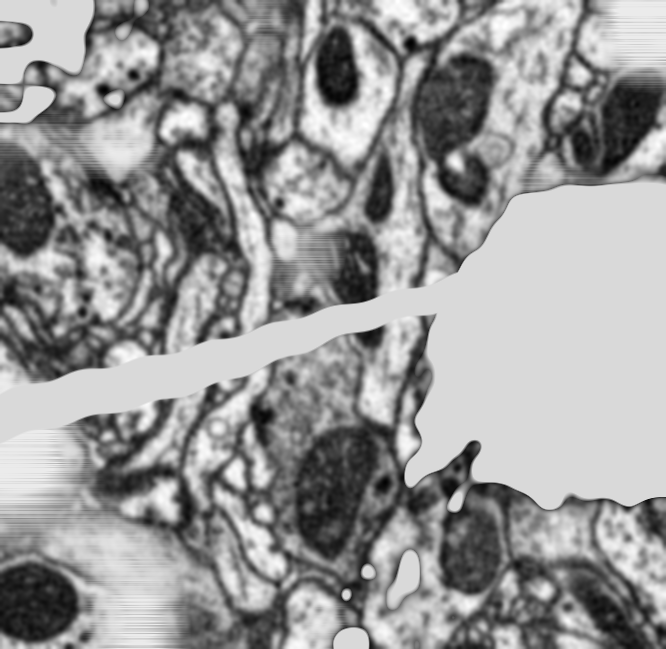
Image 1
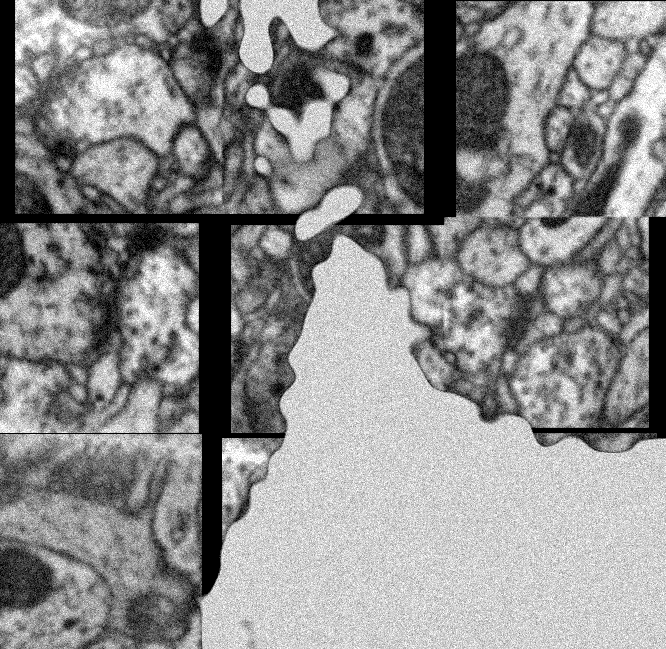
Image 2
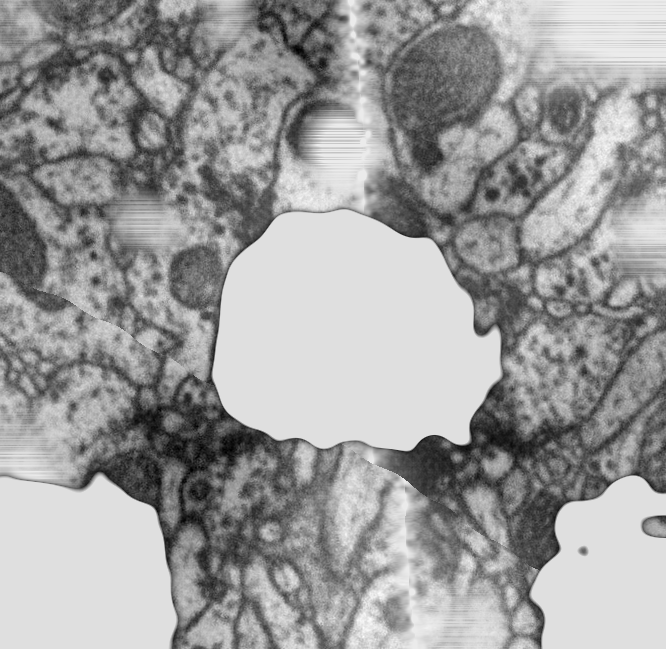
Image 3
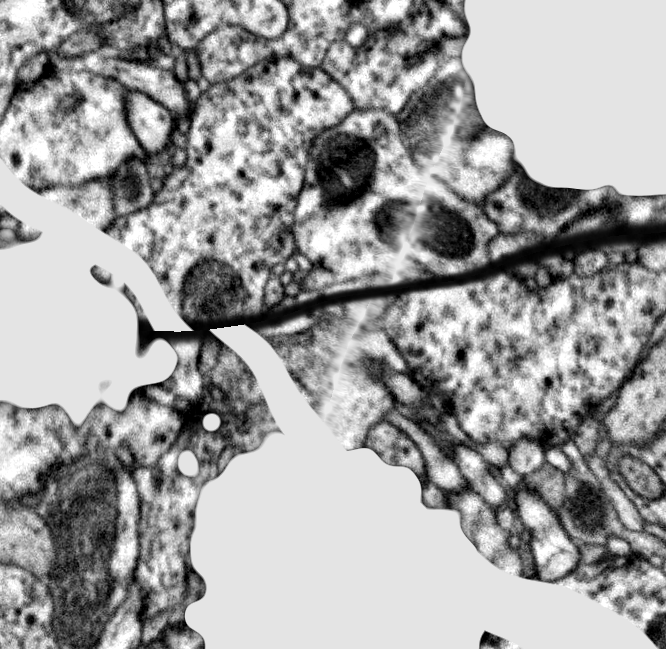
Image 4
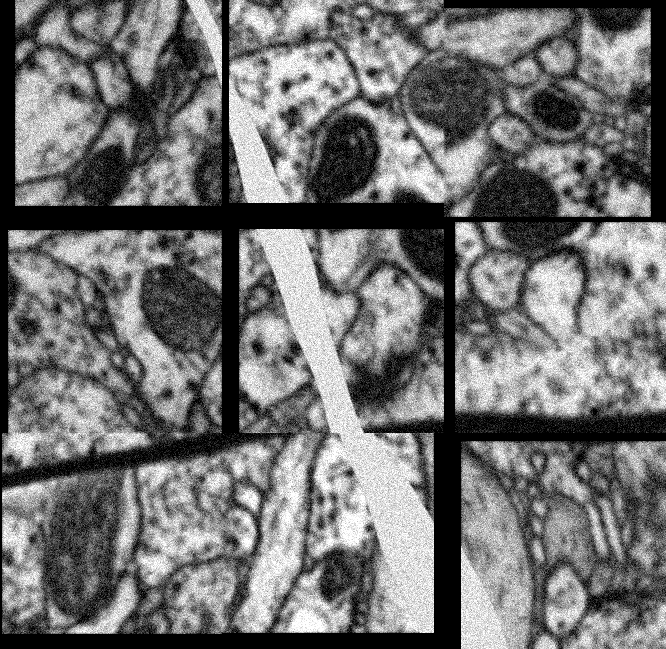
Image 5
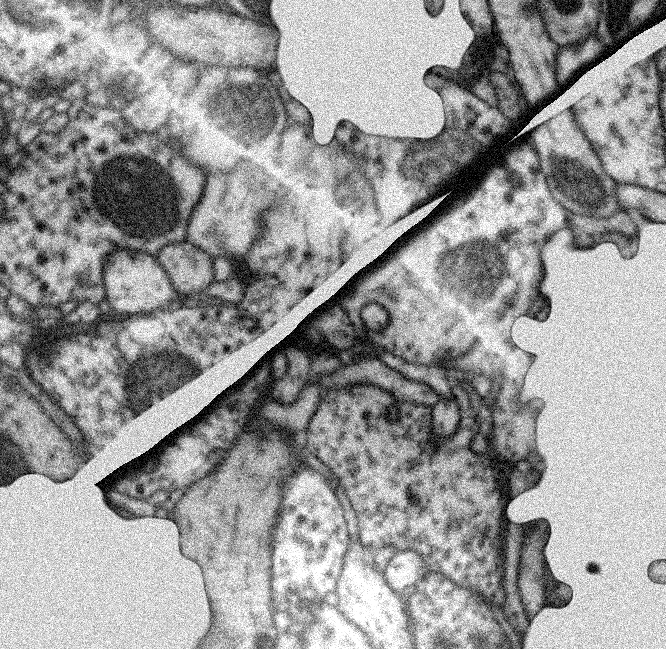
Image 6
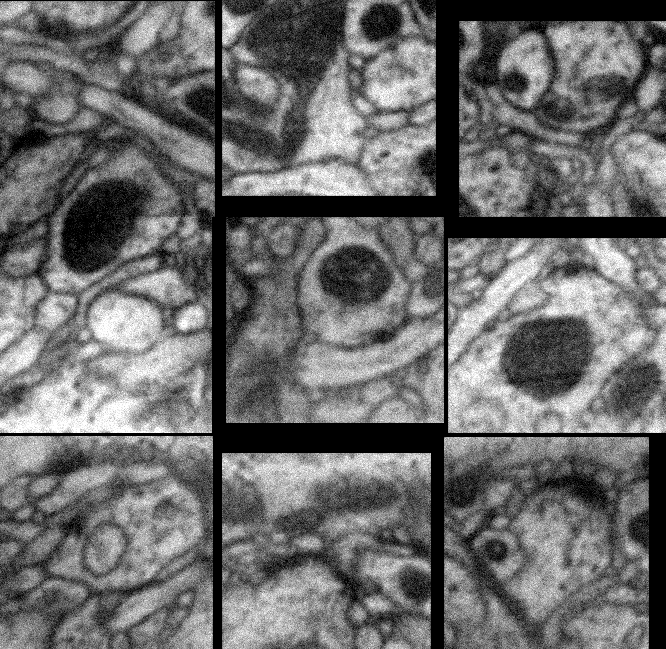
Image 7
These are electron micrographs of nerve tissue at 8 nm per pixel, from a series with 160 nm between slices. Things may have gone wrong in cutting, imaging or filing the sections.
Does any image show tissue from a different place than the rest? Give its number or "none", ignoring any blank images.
7

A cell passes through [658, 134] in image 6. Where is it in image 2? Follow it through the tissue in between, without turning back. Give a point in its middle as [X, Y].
[131, 94]

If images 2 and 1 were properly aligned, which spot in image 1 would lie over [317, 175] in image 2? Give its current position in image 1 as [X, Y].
[346, 167]

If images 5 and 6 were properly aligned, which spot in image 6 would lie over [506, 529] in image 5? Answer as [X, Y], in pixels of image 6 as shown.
[186, 536]

